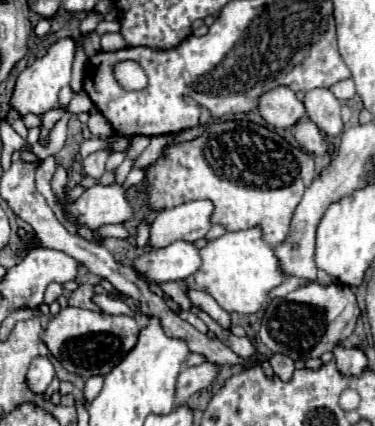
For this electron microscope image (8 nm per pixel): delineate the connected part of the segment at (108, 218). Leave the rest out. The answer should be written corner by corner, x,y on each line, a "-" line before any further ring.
96,184
76,202
68,204
68,214
88,228
100,228
104,224
120,224
130,220
134,216
134,206
122,184

